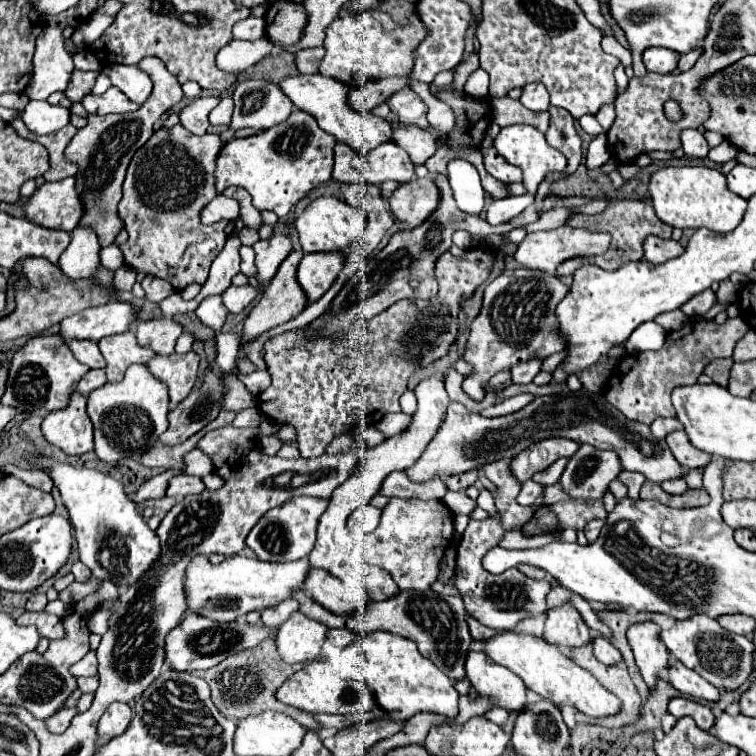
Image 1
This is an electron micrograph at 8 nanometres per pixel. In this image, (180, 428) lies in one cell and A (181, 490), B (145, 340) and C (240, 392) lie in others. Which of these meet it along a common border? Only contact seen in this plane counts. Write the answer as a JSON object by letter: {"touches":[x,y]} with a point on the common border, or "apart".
{"A":"apart","B":"apart","C":{"touches":[222,391]}}

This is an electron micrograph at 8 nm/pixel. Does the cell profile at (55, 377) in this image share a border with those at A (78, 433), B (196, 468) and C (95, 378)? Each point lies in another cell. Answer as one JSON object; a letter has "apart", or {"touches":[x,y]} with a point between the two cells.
{"A":{"touches":[64,407]},"B":"apart","C":{"touches":[80,378]}}

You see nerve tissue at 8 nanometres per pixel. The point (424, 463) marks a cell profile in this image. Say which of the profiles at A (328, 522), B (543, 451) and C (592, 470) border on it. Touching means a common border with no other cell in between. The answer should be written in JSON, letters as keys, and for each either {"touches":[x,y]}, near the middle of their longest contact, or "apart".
{"A":{"touches":[431,438]},"B":{"touches":[547,438]},"C":{"touches":[605,449]}}

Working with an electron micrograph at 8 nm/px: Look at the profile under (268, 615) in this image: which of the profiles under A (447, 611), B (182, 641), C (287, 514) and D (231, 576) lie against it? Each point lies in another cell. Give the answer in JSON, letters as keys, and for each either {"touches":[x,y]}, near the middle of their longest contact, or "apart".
{"A":{"touches":[297,601]},"B":{"touches":[266,627]},"C":"apart","D":{"touches":[273,604]}}

